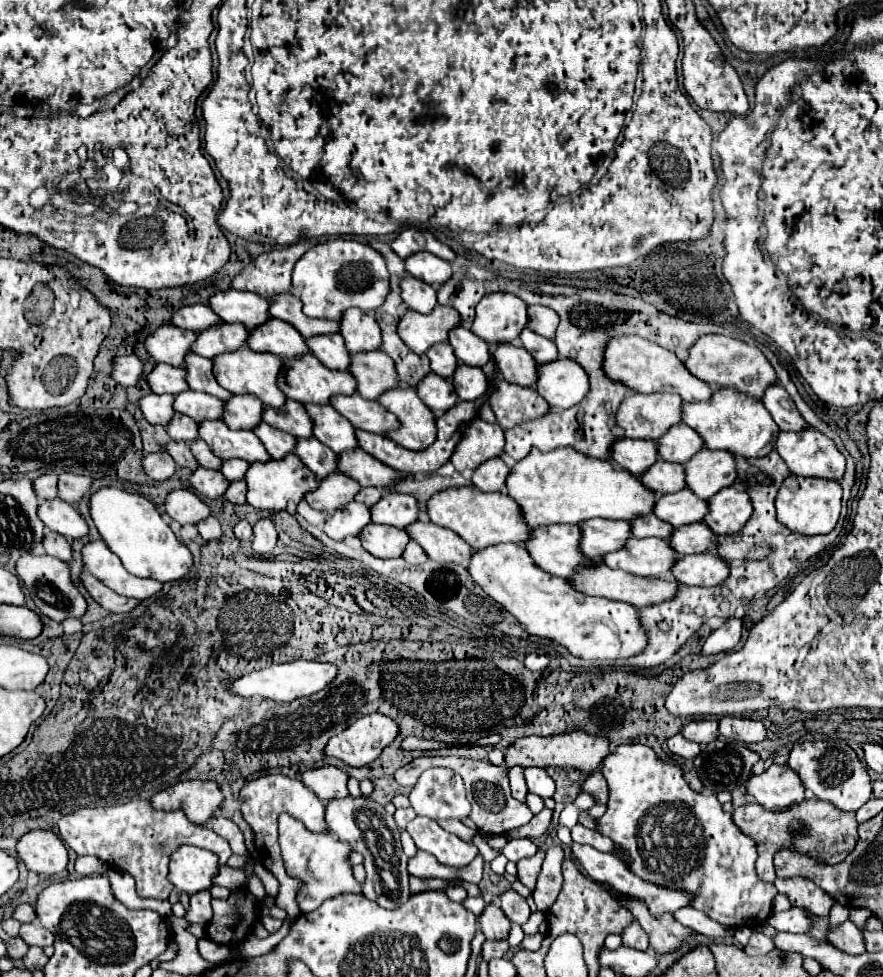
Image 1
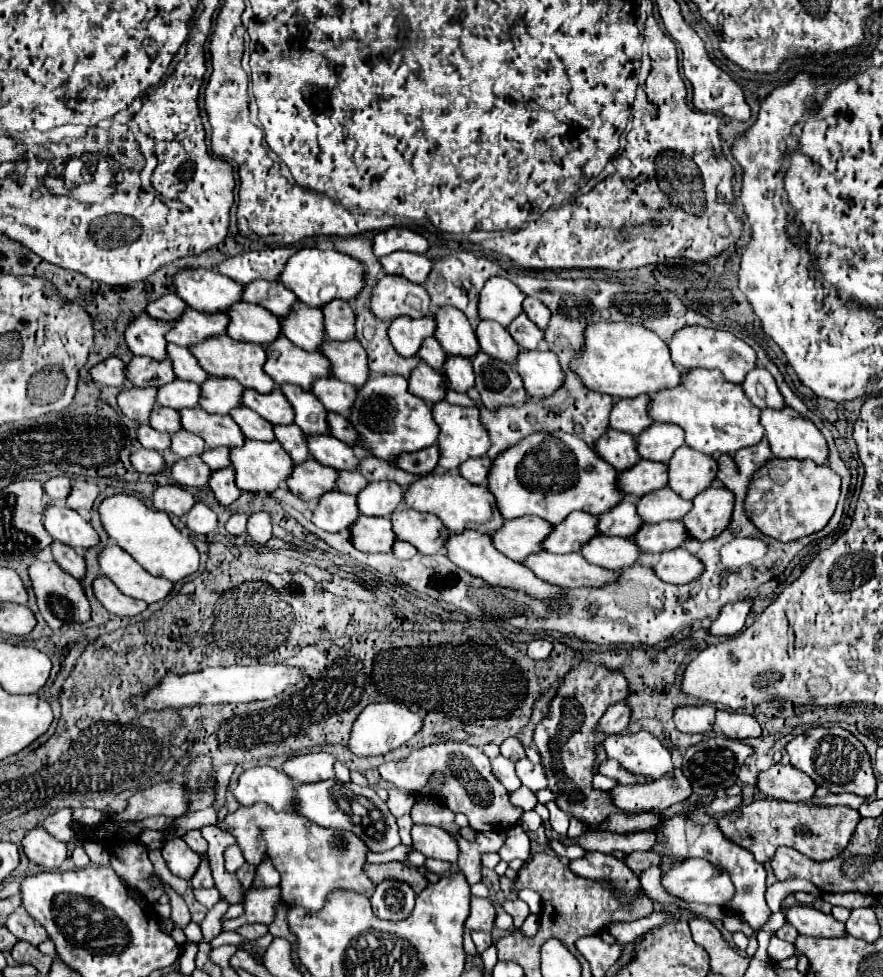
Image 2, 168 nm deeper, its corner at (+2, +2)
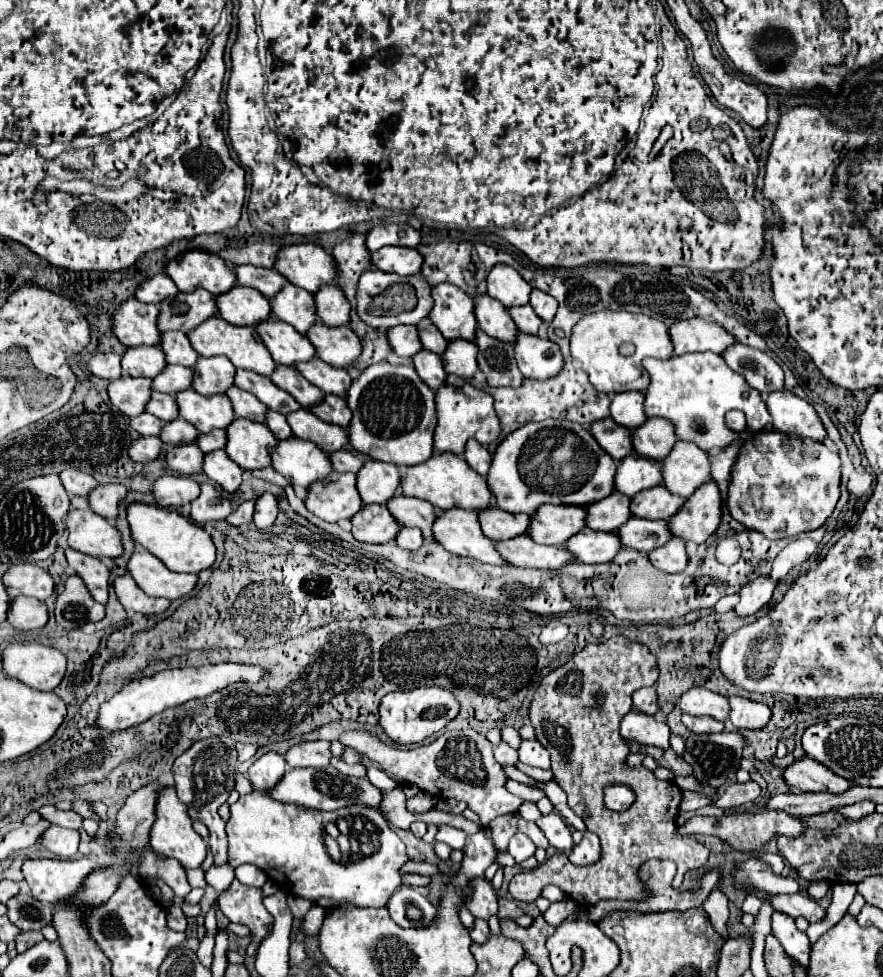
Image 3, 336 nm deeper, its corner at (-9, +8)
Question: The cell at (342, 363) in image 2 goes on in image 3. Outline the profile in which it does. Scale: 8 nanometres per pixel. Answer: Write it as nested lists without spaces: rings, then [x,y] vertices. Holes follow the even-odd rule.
[[[315,322],[307,330],[307,336],[311,344],[315,344],[319,358],[335,368],[351,366],[355,358],[361,354],[361,342],[349,326],[331,328],[323,322]]]

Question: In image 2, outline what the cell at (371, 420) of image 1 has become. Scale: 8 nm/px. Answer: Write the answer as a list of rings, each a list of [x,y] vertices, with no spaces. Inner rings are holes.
[[[320,378],[312,384],[314,396],[324,404],[328,412],[348,416],[352,402],[356,402],[356,388],[340,382],[338,378]]]

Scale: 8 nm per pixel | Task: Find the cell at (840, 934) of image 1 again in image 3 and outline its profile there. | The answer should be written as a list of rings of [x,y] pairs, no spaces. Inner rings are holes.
[[[779,894],[779,896],[765,896],[765,900],[773,906],[775,912],[787,914],[791,918],[805,916],[809,922],[819,922],[825,916],[825,910],[803,894]]]

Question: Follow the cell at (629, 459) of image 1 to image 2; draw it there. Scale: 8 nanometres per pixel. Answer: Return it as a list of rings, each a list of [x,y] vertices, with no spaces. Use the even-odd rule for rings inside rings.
[[[608,430],[596,442],[596,450],[618,472],[624,472],[624,470],[632,468],[640,460],[640,454],[636,454],[634,436],[624,434],[624,432],[616,432],[616,430]]]

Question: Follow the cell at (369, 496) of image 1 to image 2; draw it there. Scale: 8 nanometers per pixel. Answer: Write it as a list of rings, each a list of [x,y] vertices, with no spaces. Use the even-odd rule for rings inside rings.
[[[340,472],[340,478],[336,482],[336,488],[340,492],[346,492],[346,494],[360,494],[360,490],[364,490],[364,486],[368,486],[368,480],[360,474],[360,472]]]

